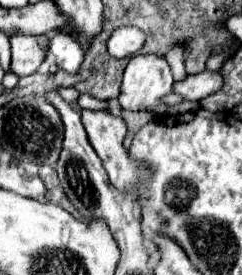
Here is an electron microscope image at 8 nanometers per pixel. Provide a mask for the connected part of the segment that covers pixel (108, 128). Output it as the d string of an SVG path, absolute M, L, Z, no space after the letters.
M83 109L81 111L81 119L89 137L89 143L93 145L95 153L99 155L99 159L103 161L103 167L109 175L109 181L117 187L117 189L125 189L125 191L133 191L133 187L137 183L143 183L145 179L149 179L149 173L139 171L139 167L129 159L127 149L123 147L123 137L127 133L127 125L123 121L121 115L111 115L107 111L91 111L91 109Z

